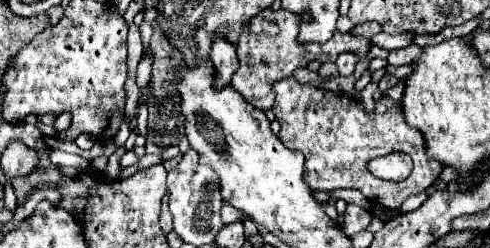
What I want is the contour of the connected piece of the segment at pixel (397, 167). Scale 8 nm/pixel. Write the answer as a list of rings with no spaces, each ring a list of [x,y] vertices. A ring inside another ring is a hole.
[[[399,151],[385,155],[381,159],[369,161],[369,171],[375,177],[383,177],[383,179],[389,179],[389,181],[405,179],[411,173],[411,169],[413,169],[411,157],[407,153],[399,153]]]

